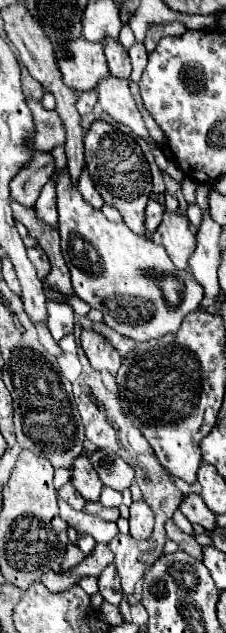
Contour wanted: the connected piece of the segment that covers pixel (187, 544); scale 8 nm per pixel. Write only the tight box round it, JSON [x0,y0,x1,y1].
[166,520,200,560]

